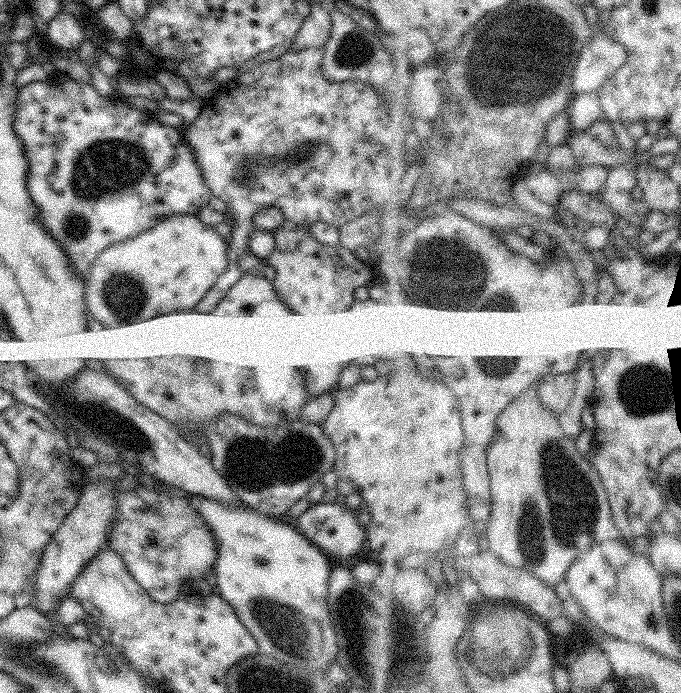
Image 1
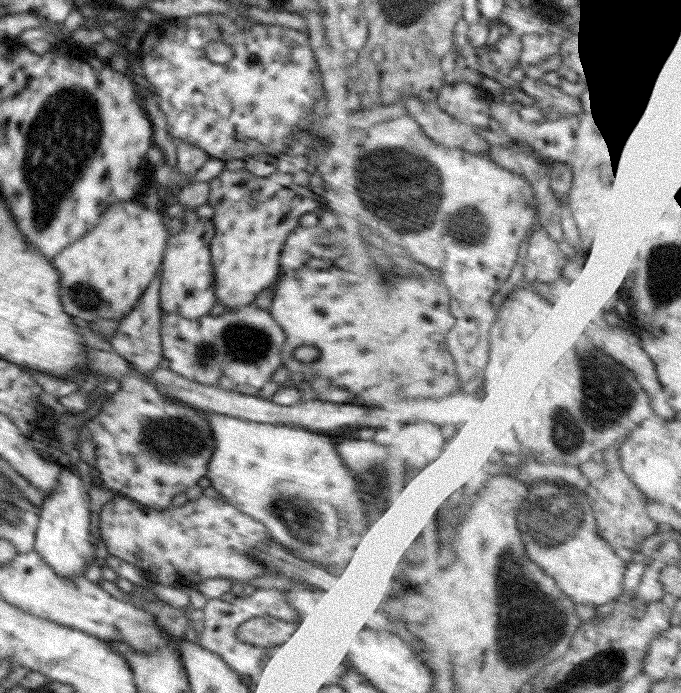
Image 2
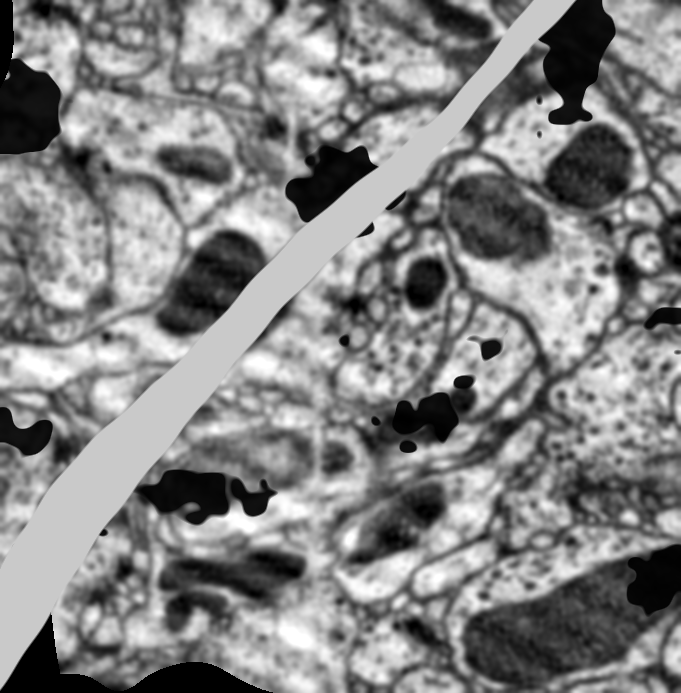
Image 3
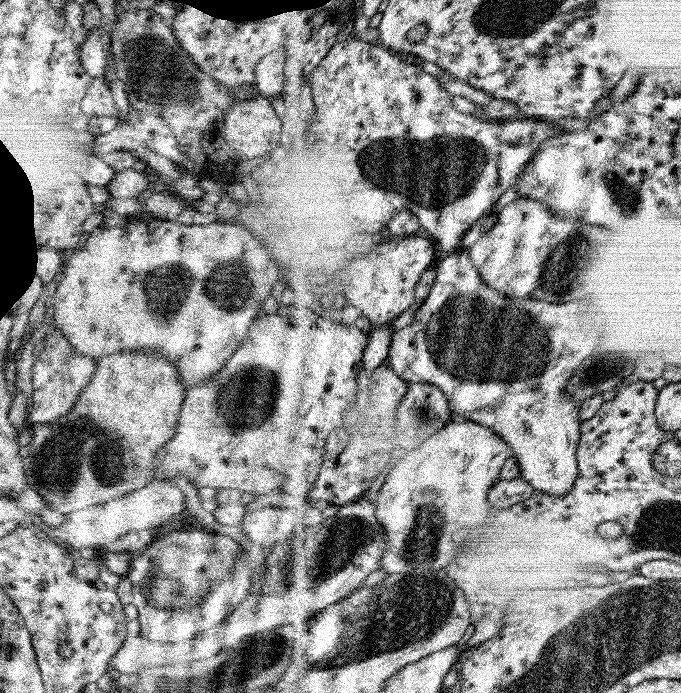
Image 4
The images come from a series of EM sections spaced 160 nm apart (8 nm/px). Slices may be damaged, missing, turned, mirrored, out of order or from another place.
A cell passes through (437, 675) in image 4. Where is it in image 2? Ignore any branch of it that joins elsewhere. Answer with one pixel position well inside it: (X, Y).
(384, 661)

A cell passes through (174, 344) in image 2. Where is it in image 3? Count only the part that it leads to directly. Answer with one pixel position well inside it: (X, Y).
(462, 304)

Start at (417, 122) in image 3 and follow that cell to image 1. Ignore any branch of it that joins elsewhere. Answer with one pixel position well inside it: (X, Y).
(314, 282)

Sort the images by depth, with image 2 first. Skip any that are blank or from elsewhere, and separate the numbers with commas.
2, 1, 4, 3

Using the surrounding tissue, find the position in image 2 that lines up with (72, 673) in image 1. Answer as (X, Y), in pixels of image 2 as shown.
(102, 612)

